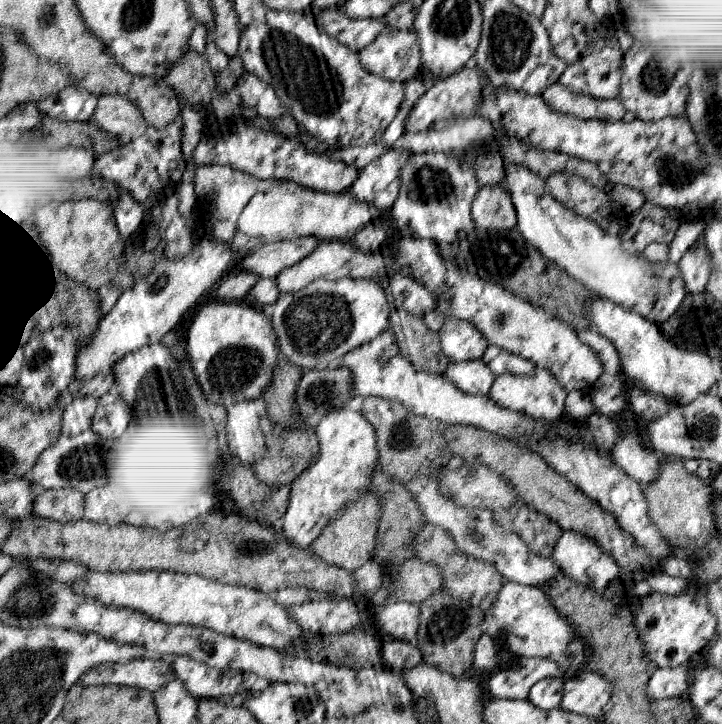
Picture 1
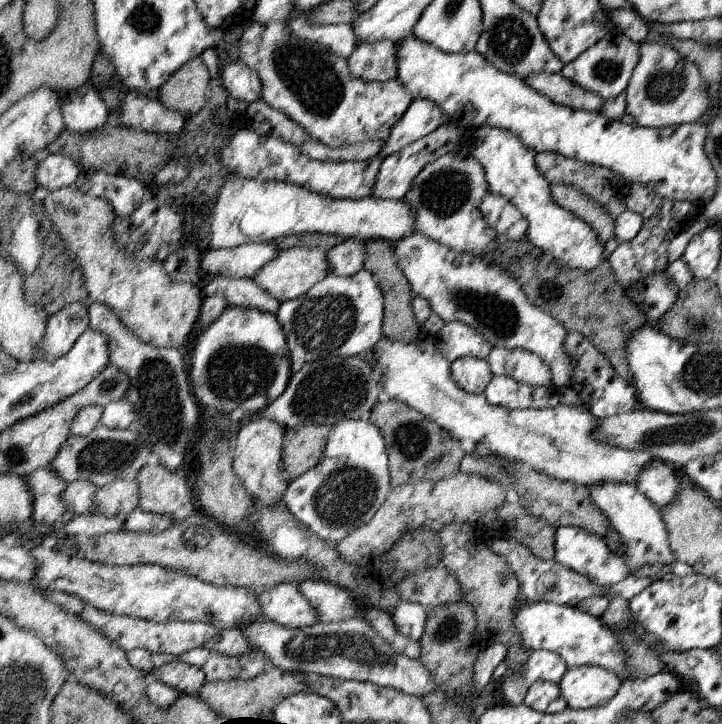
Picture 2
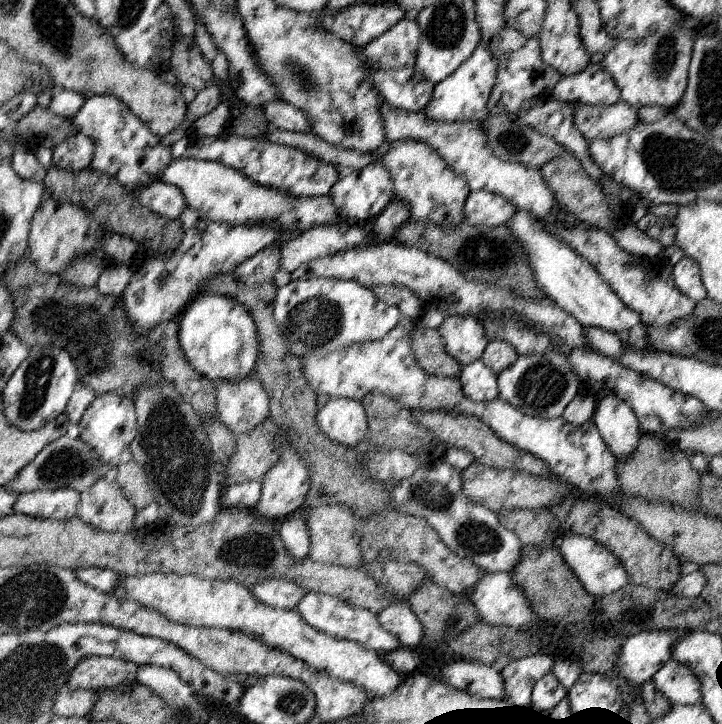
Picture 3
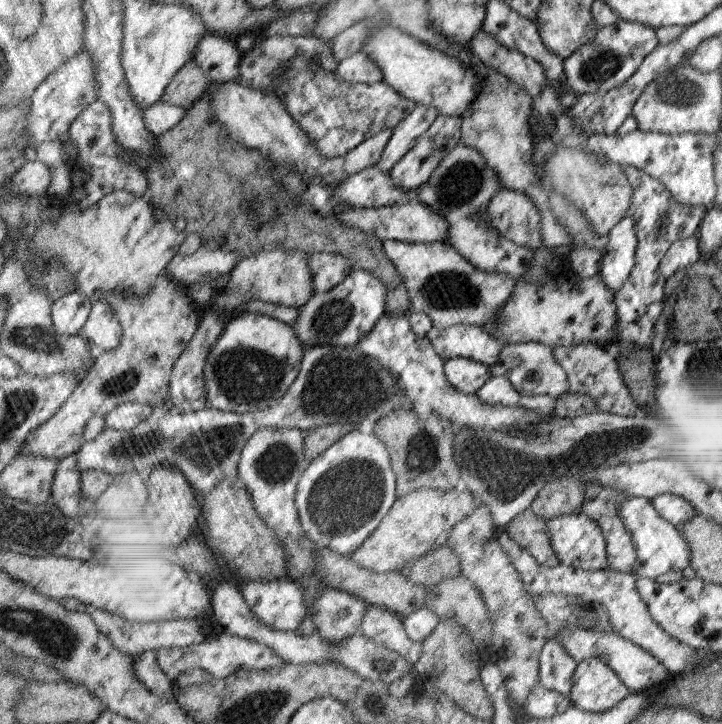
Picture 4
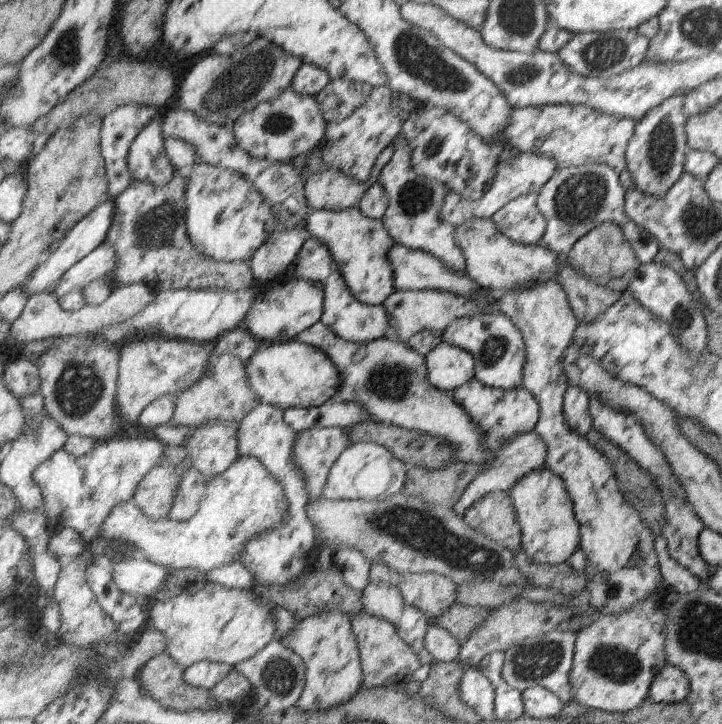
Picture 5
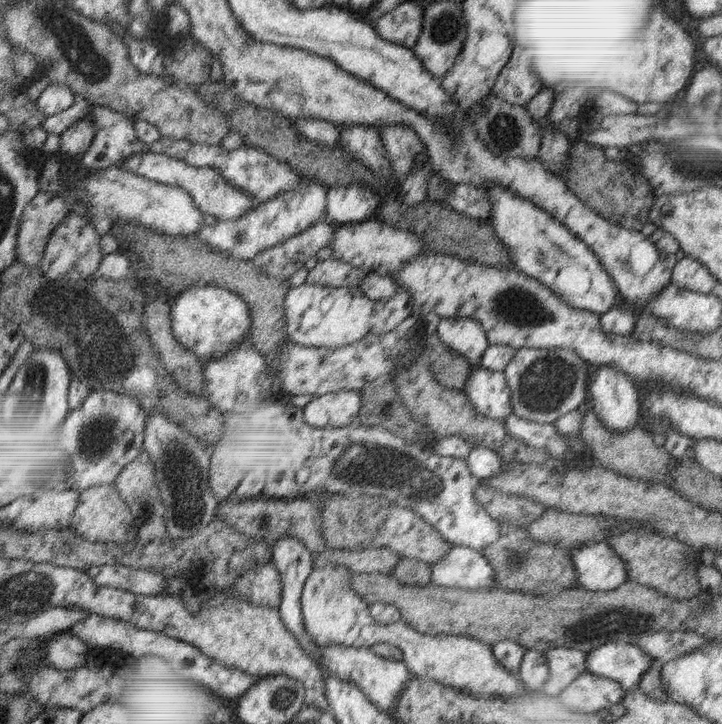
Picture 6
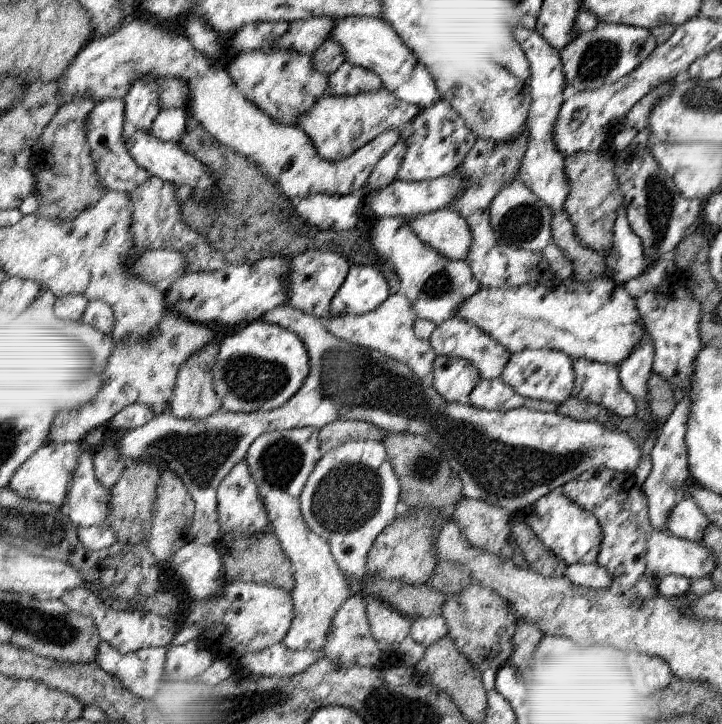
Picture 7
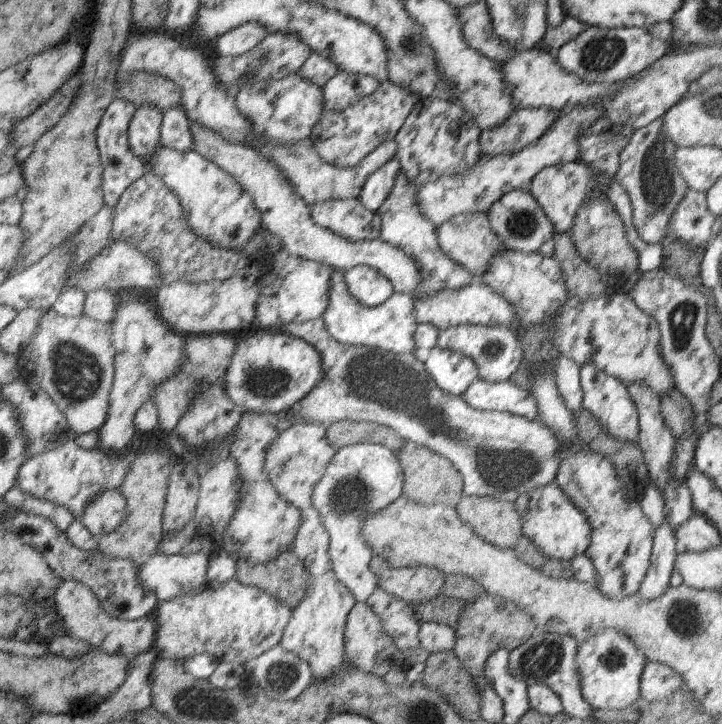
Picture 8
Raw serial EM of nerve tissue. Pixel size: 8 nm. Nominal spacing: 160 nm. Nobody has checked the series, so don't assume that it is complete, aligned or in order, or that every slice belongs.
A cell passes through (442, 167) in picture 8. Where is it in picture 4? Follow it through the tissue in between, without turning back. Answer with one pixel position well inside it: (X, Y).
(412, 173)

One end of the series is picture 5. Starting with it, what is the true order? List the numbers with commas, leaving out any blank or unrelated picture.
5, 8, 7, 4, 2, 1, 3, 6

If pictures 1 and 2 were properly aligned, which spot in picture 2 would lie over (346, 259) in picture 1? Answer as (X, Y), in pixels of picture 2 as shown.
(346, 259)

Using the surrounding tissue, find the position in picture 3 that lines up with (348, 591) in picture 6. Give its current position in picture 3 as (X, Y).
(355, 597)

